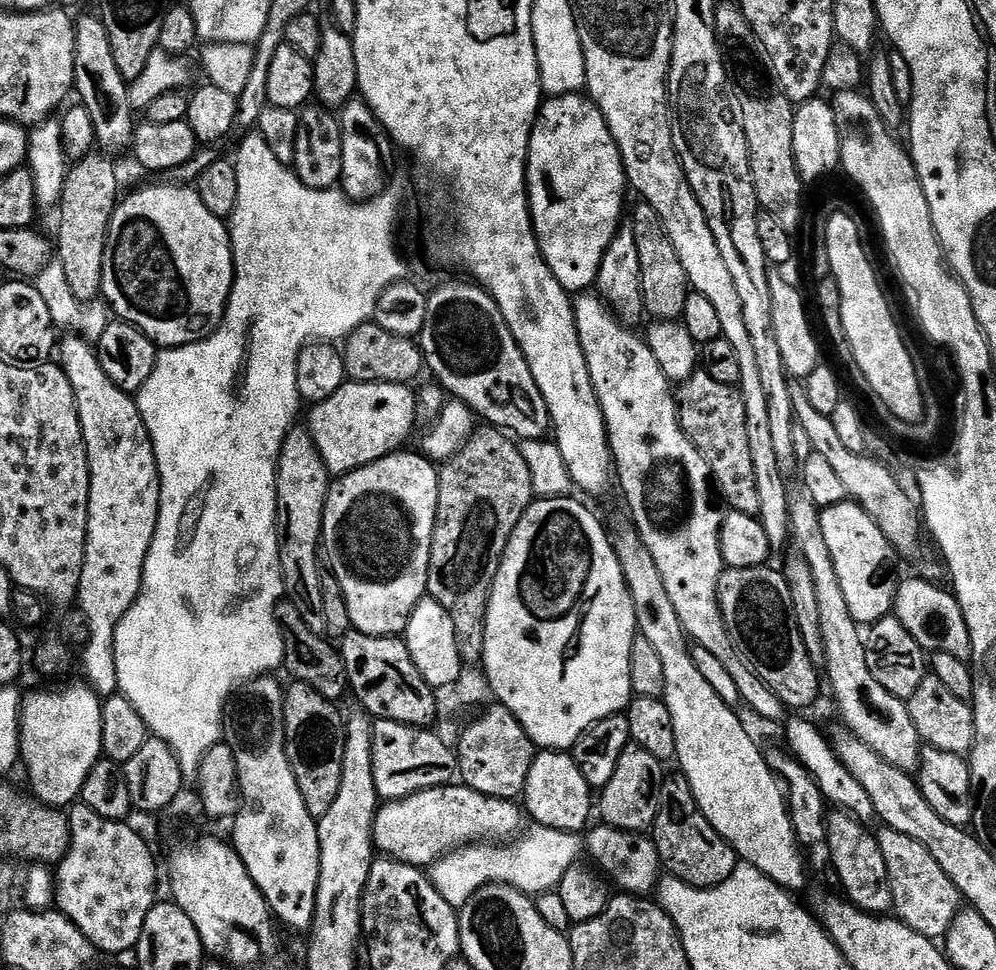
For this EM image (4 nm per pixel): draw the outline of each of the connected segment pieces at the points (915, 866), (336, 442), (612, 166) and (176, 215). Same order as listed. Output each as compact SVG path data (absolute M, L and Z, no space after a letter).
M883 827L881 831L875 833L874 839L880 848L882 868L886 873L886 891L891 907L896 907L895 915L910 930L922 934L927 940L939 941L946 936L955 916L960 912L960 891L929 855L926 847L891 828Z
M346 382L330 398L315 405L306 427L317 448L319 463L339 478L384 456L391 456L412 432L416 400L411 387L402 384L357 384Z
M580 94L545 99L531 126L528 158L524 162L524 182L528 215L531 217L531 230L539 259L547 275L549 272L566 291L591 289L603 254L622 224L620 211L624 208L626 181L619 153L596 105Z
M161 182L157 188L144 188L133 196L126 196L115 205L108 227L108 241L104 244L100 292L105 296L108 308L115 315L117 312L123 323L135 326L161 349L181 348L203 340L216 331L224 318L224 307L230 302L232 245L225 221L206 210L192 186Z

